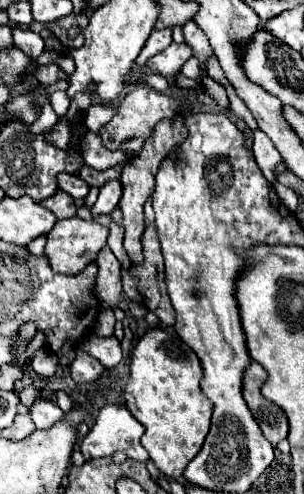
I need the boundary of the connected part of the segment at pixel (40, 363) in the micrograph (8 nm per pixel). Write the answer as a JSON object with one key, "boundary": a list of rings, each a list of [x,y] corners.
{"boundary":[[[38,349],[32,359],[32,369],[40,379],[48,379],[55,374],[58,357],[50,349]]]}

